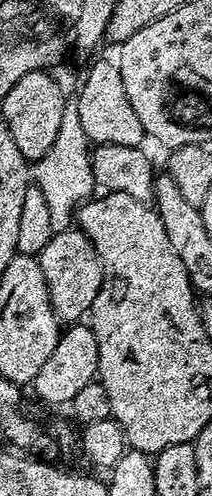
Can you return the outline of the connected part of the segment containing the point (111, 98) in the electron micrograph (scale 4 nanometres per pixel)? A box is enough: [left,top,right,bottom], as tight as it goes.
[76,58,144,146]

